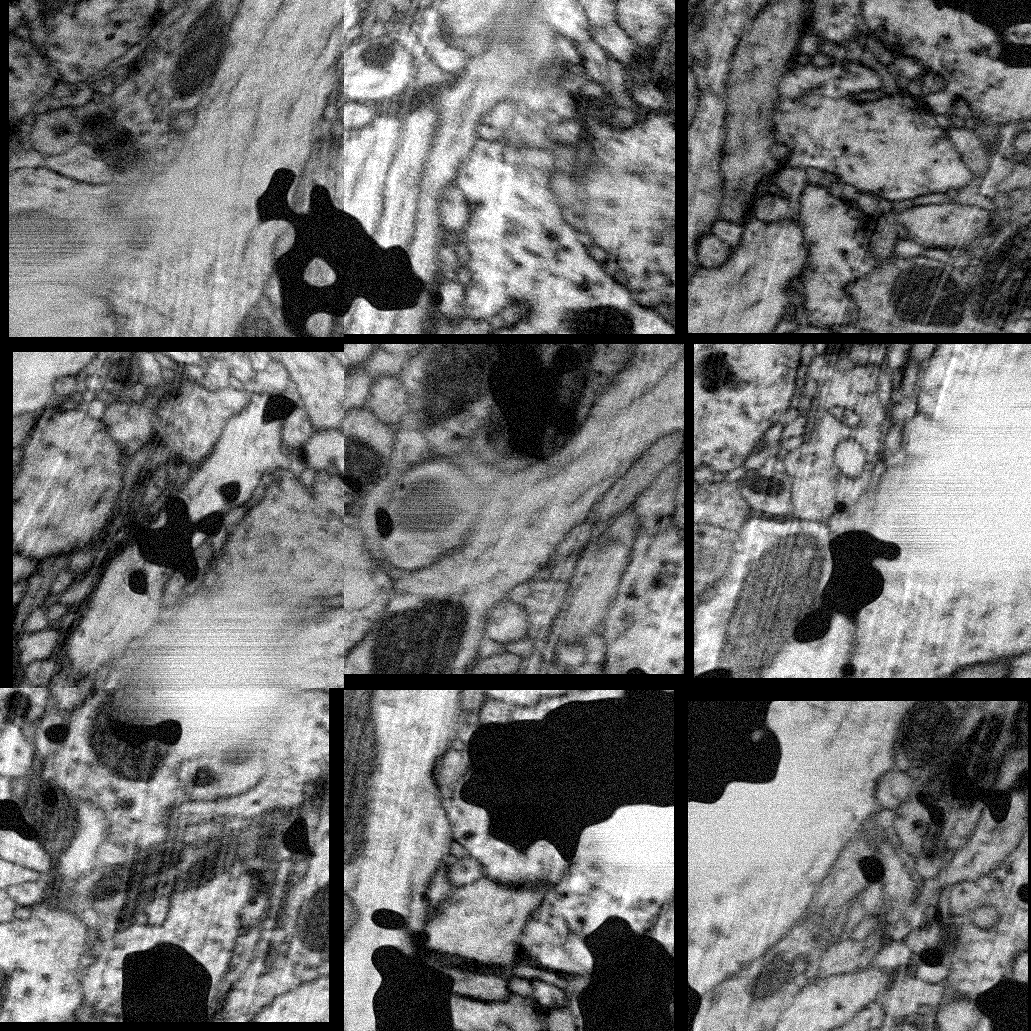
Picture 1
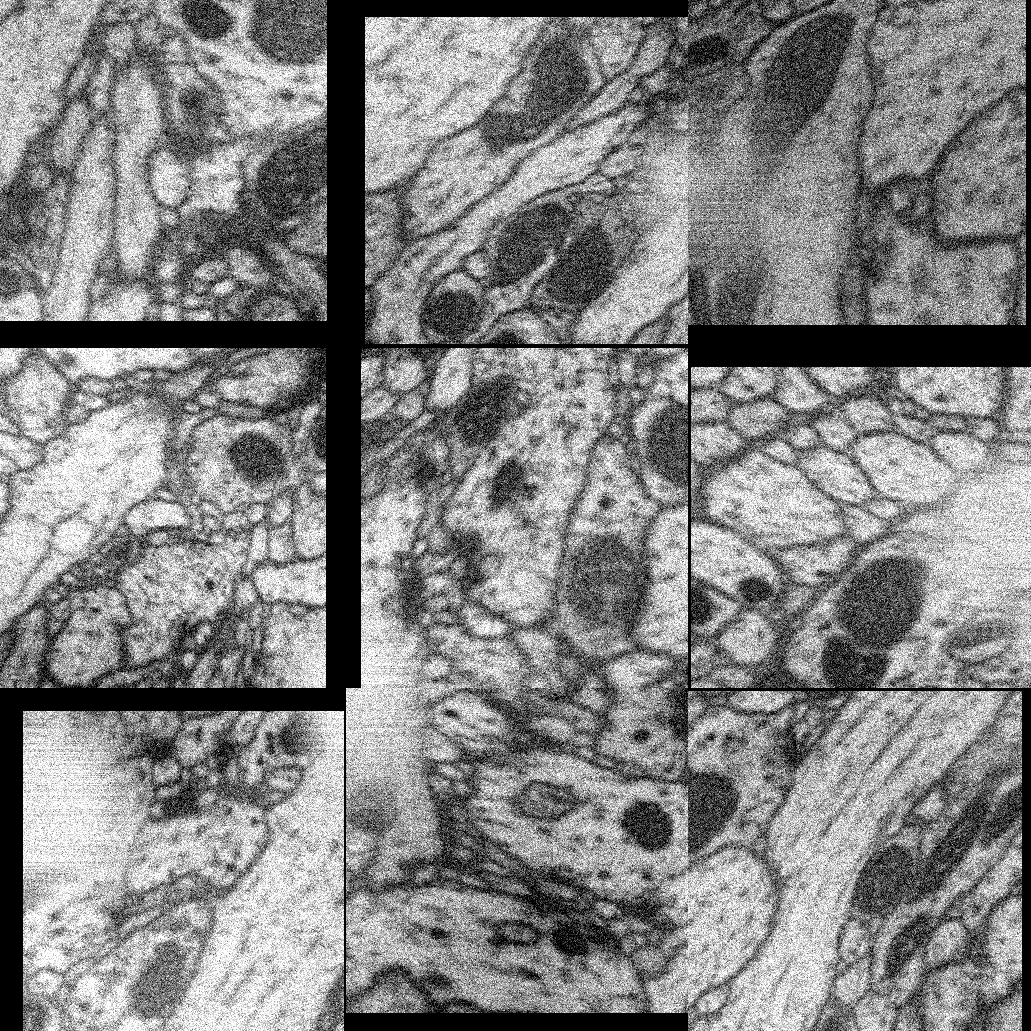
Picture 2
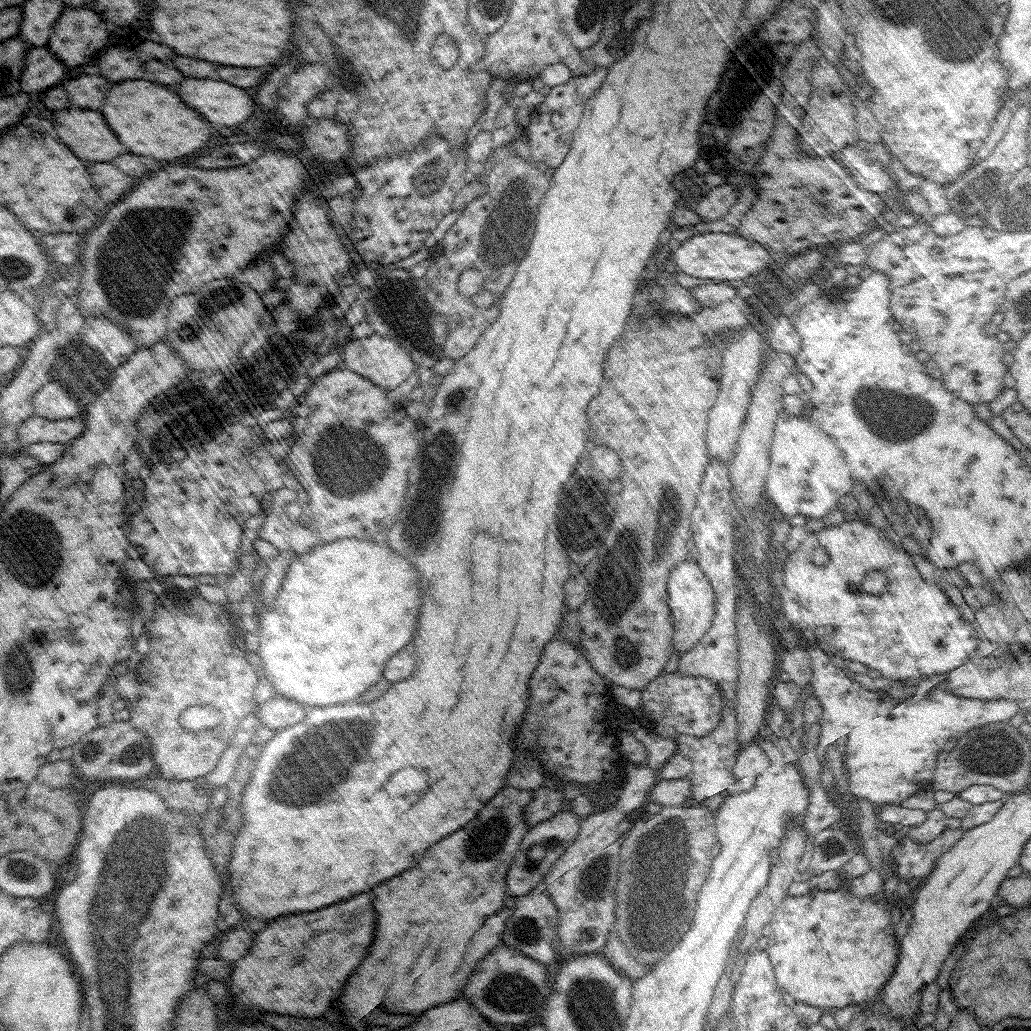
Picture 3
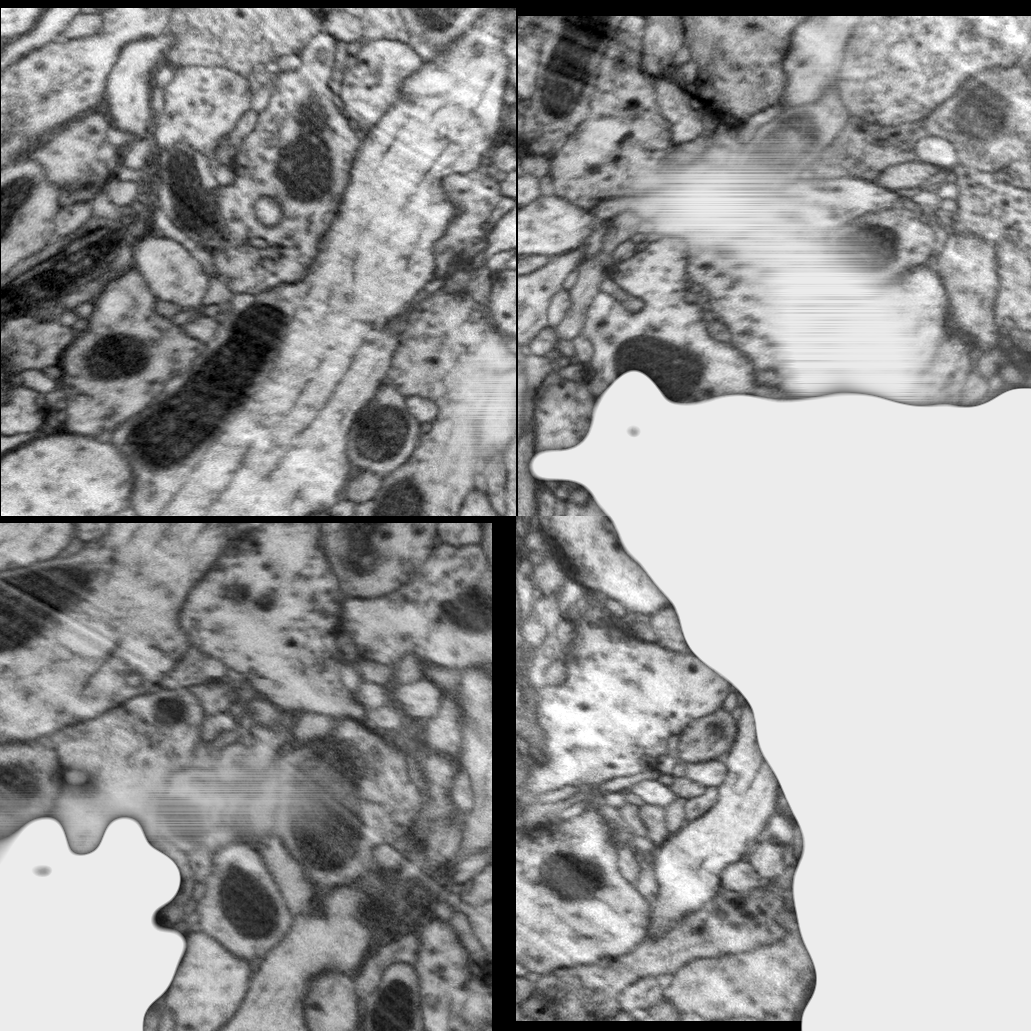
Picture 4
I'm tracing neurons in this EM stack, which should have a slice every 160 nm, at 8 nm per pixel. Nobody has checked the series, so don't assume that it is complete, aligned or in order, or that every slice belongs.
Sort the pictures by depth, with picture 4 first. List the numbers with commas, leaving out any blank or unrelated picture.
4, 3, 1, 2

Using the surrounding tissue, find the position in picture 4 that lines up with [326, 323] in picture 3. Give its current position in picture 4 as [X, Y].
[129, 218]

